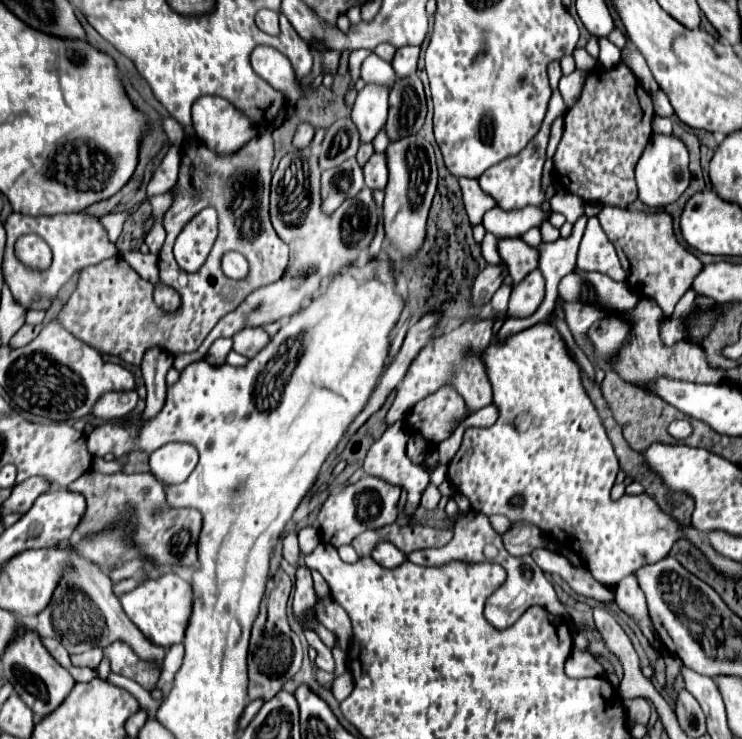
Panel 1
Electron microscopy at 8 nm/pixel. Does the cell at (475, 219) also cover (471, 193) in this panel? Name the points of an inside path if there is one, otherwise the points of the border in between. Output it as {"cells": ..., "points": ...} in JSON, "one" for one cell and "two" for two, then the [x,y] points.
{"cells":"one","points":[[469,206]]}

